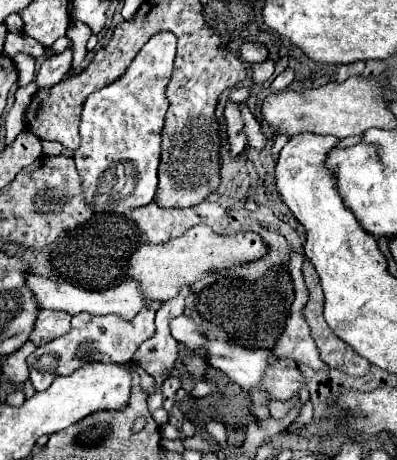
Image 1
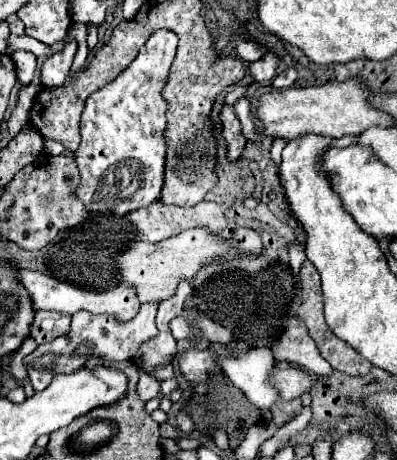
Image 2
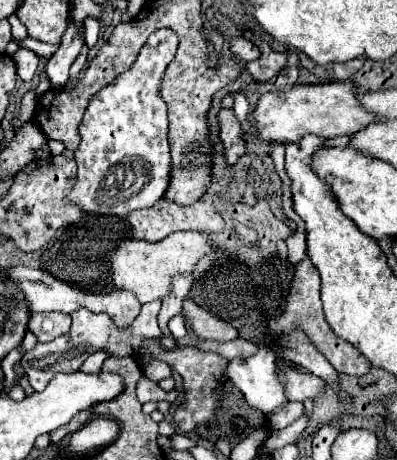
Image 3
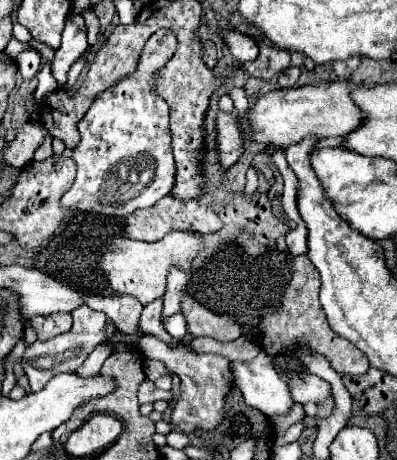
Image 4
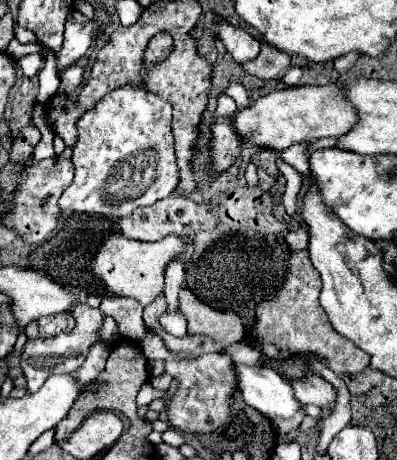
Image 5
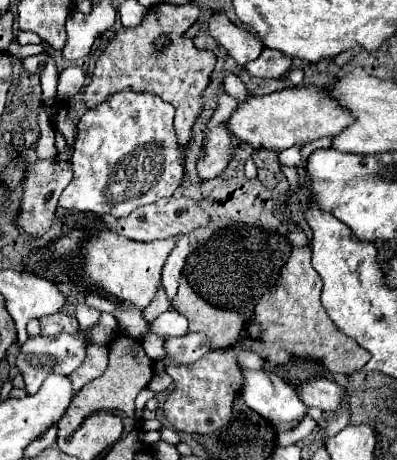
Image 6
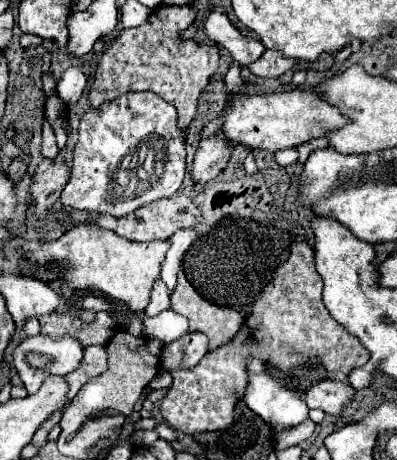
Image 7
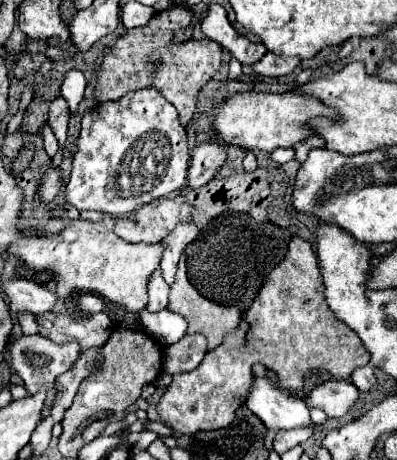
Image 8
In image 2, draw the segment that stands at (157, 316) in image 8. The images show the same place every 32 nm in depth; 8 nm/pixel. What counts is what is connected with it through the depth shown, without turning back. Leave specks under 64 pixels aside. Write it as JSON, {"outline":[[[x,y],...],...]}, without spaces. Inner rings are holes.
{"outline":[[[176,316],[170,322],[170,330],[172,330],[172,336],[176,340],[182,340],[182,338],[190,338],[192,336],[192,324],[184,316]]]}

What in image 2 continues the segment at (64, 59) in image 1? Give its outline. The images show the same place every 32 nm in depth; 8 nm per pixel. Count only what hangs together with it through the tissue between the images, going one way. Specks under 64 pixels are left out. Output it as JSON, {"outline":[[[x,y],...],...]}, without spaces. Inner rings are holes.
{"outline":[[[66,34],[64,38],[64,48],[60,52],[56,52],[54,56],[46,58],[44,66],[42,66],[42,84],[48,88],[56,88],[62,86],[70,74],[70,66],[72,60],[76,56],[78,50],[78,42],[72,34]]]}

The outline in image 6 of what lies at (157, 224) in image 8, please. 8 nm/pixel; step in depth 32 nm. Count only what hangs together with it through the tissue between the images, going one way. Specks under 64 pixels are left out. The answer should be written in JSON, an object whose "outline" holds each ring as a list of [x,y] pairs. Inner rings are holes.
{"outline":[[[170,196],[170,198],[162,198],[162,200],[148,204],[148,206],[140,206],[130,216],[120,218],[116,232],[124,238],[132,238],[132,240],[138,240],[138,242],[152,242],[152,240],[176,236],[178,232],[192,232],[198,226],[206,226],[206,224],[208,224],[208,216],[204,214],[204,210],[192,198]]]}

